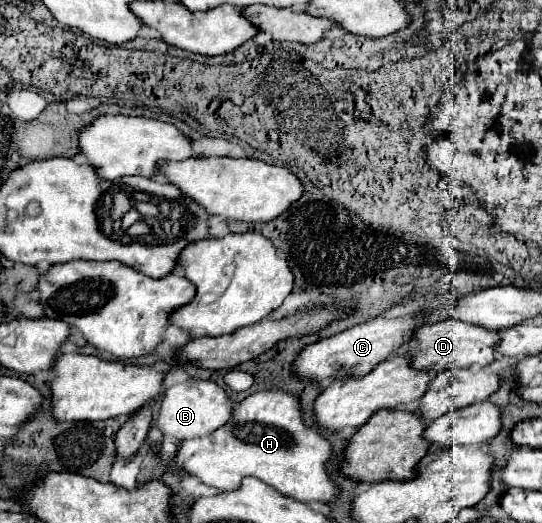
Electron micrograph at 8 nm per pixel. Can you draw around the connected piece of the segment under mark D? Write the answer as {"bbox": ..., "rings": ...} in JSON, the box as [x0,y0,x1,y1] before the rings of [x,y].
{"bbox":[403,319,499,371],"rings":[[[447,319],[439,323],[425,323],[413,337],[409,337],[409,345],[405,345],[403,353],[413,357],[415,369],[429,369],[429,371],[445,371],[451,367],[469,367],[473,363],[489,365],[493,361],[493,347],[499,341],[495,331],[489,331],[481,325],[469,325],[459,319]]]}

